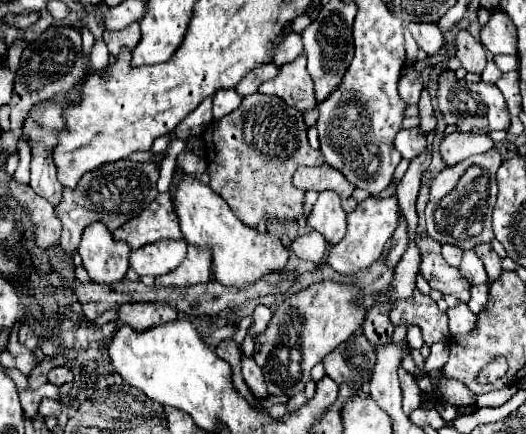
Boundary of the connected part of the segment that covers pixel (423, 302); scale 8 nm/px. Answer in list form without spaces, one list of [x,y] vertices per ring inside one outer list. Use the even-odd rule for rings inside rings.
[[[418,290],[414,292],[414,298],[408,298],[406,302],[398,302],[398,306],[394,306],[394,310],[390,312],[390,318],[394,326],[398,322],[418,324],[422,328],[422,336],[426,344],[434,344],[450,338],[446,326],[446,314],[438,310],[436,302],[430,296],[422,296]]]

